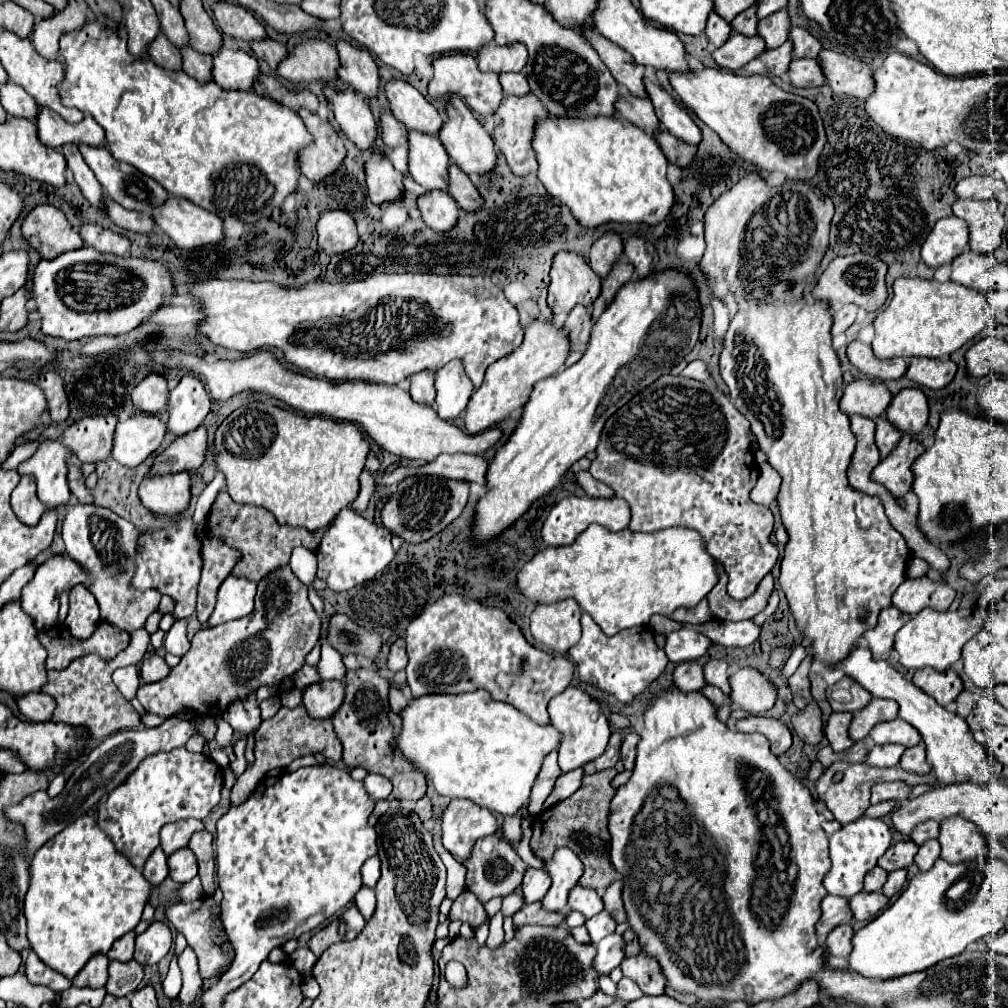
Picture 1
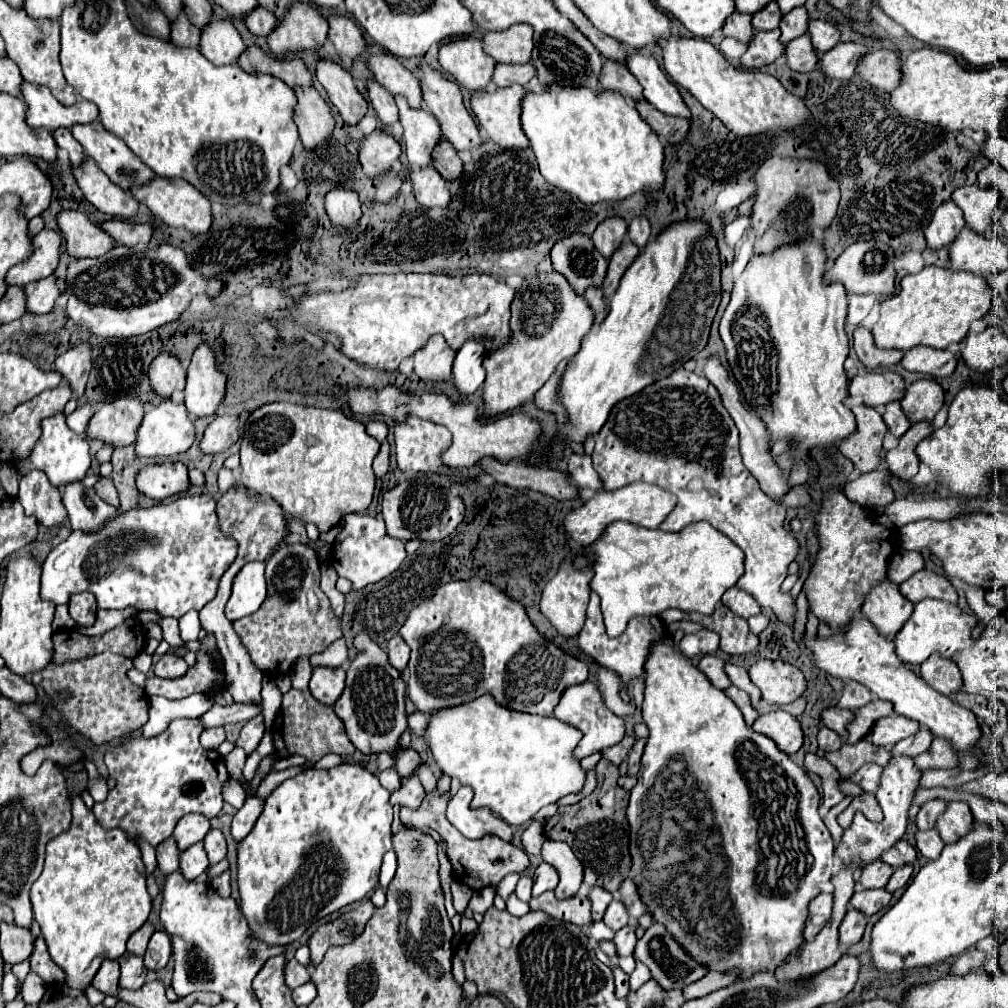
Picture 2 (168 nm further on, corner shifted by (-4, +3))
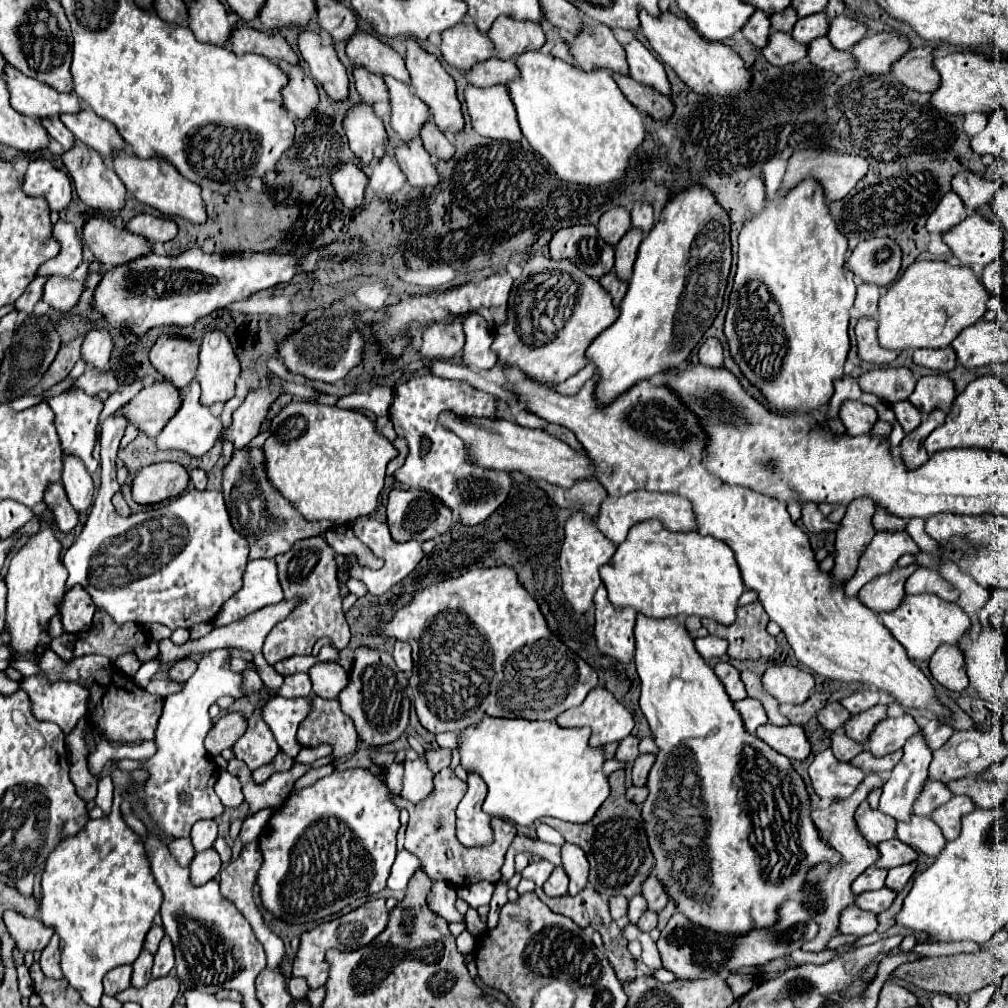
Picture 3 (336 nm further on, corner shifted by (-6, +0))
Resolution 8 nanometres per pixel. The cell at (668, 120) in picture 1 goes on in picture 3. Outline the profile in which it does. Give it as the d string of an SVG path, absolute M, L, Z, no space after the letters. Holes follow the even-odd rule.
M632 39L630 43L624 45L624 51L626 51L626 61L628 61L628 67L630 67L630 75L636 81L640 81L644 85L650 85L664 95L670 95L670 83L666 79L664 65L642 45L642 41Z

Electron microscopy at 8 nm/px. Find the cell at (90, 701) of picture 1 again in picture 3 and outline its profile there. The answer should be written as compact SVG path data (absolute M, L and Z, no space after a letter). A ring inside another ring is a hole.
M46 651L44 657L38 661L42 669L42 677L50 681L66 679L66 681L76 681L84 687L90 689L90 705L88 705L88 717L92 727L108 735L110 741L122 741L122 743L140 743L140 741L152 741L154 731L162 713L162 703L164 699L158 695L150 695L148 691L140 689L132 679L124 677L118 673L110 659L102 655L86 655L86 657L76 657L70 663L64 663L54 655L54 651Z

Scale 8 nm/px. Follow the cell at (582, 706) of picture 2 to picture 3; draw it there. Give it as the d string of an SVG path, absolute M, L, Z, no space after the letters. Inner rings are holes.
M604 687L592 689L582 705L558 715L556 723L560 727L590 727L592 747L622 741L634 727L632 713L622 703L618 703L614 695Z

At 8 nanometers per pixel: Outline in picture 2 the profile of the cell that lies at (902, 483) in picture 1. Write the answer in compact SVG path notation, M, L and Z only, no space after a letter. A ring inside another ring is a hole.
M918 422L908 428L908 432L900 438L900 444L886 452L884 462L888 466L888 472L904 482L908 482L916 472L918 472L918 456L916 456L916 446L920 440L924 440L932 432L928 422Z

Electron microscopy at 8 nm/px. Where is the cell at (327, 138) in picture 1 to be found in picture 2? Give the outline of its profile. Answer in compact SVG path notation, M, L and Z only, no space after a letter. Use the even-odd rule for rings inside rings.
M296 88L296 124L300 132L300 140L306 150L314 150L318 144L326 142L334 132L334 116L330 114L330 106L322 100L322 96L314 88Z

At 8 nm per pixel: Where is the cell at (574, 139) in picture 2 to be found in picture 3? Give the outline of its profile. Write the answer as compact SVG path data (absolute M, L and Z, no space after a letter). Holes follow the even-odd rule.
M526 51L518 55L514 63L520 69L520 75L512 79L506 87L516 107L522 135L544 159L548 159L556 175L564 181L576 181L580 185L604 185L622 179L628 167L628 159L644 141L644 117L622 95L610 73L600 67L594 67L594 71L584 71L576 65L570 65L554 55L544 55L540 51Z

